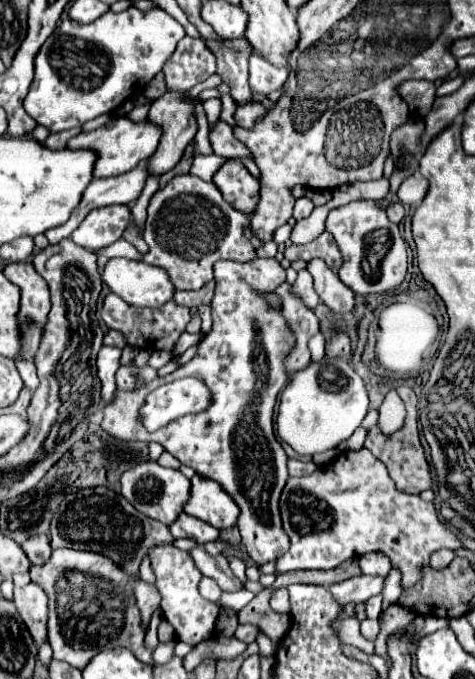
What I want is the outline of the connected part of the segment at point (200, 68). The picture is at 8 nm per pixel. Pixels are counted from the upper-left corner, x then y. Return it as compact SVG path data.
M184 36L178 42L174 54L164 64L162 72L166 76L166 90L190 90L216 72L216 58L206 48L202 38L196 40Z

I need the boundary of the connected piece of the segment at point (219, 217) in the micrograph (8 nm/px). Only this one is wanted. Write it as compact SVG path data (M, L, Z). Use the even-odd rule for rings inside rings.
M190 174L174 176L150 198L144 230L144 242L150 246L150 252L144 256L144 262L166 270L176 290L198 290L212 280L214 262L248 262L254 258L254 248L242 234L246 224L248 216L230 206L212 182Z

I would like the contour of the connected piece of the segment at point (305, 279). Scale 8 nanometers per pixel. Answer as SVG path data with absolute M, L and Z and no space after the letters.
M308 270L298 272L298 278L292 284L292 294L300 294L300 298L304 298L308 306L316 306L319 303L319 296L316 296L312 288L312 276L308 274Z

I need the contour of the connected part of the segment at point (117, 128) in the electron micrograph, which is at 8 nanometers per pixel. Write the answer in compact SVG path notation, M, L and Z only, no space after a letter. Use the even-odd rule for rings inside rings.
M128 116L112 118L106 126L100 126L92 132L82 132L76 138L68 142L68 148L92 148L98 154L96 168L94 168L94 178L106 178L106 176L118 176L124 174L144 158L150 158L156 152L156 146L160 142L160 126L154 122L132 122Z

